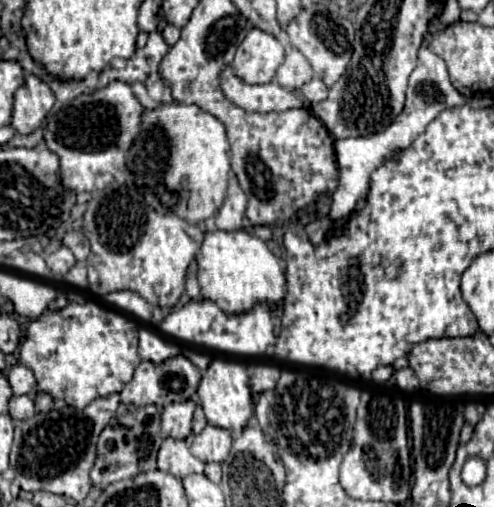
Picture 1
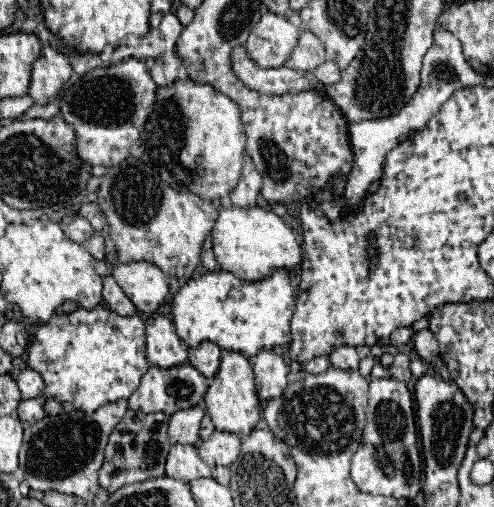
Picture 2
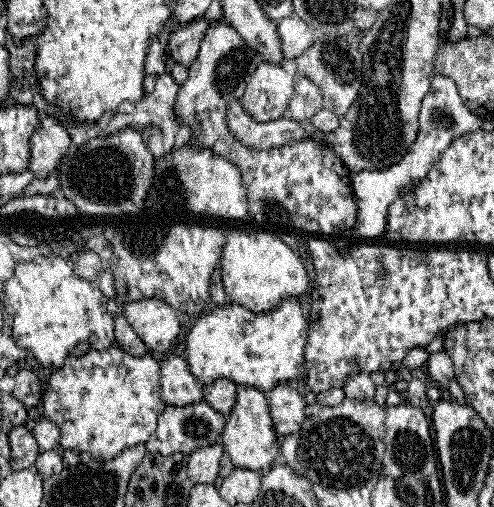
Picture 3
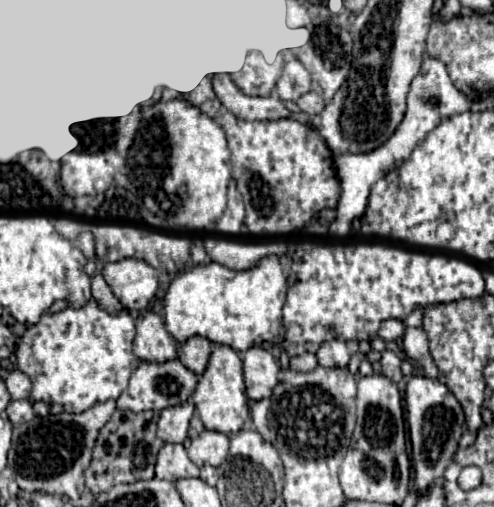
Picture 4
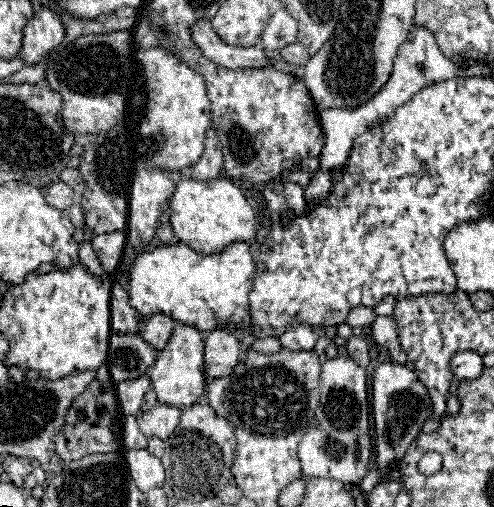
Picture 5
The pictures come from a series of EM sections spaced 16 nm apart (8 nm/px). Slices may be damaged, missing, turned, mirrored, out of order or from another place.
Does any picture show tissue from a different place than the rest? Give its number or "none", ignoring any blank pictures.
none

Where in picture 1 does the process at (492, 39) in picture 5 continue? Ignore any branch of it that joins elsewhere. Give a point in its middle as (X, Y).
(481, 66)

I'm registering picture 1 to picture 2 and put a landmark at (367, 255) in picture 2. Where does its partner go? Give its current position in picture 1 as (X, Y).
(349, 288)

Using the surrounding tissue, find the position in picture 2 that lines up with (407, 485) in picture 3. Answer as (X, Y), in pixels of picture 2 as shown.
(386, 454)

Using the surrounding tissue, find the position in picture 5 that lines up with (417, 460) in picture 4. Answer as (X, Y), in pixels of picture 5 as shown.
(379, 442)

